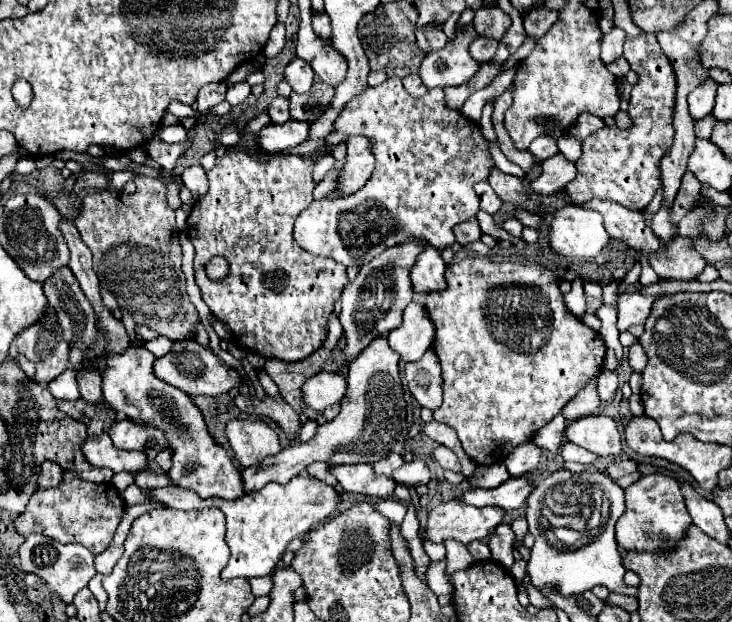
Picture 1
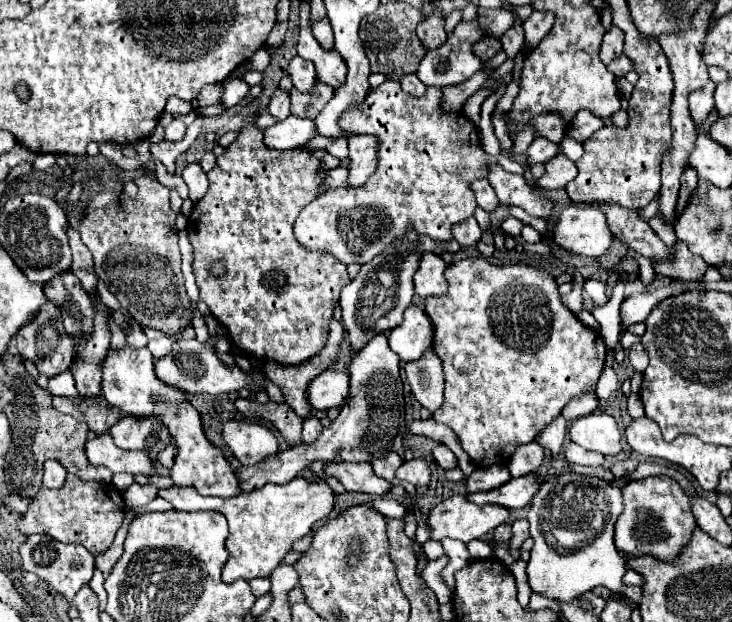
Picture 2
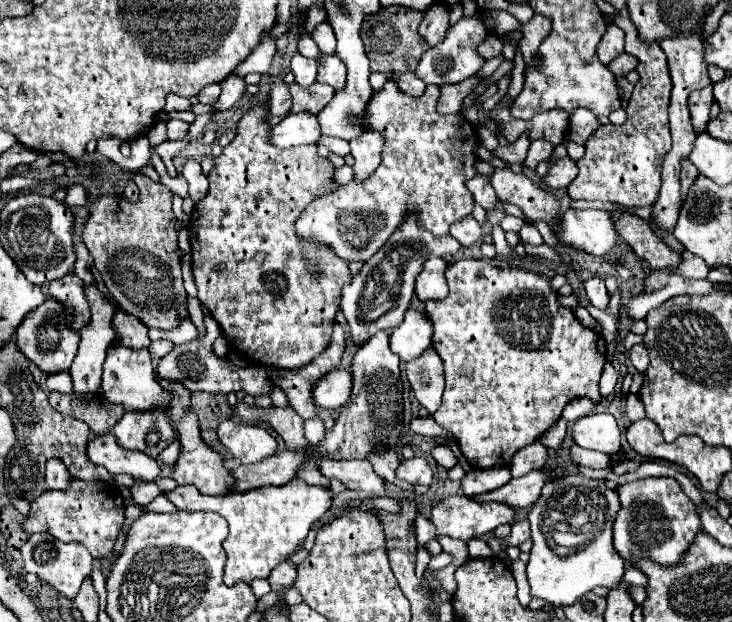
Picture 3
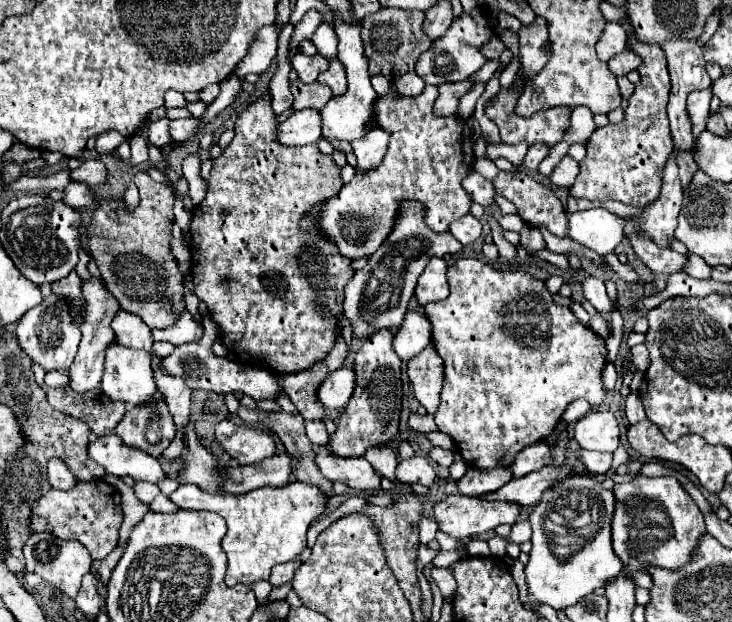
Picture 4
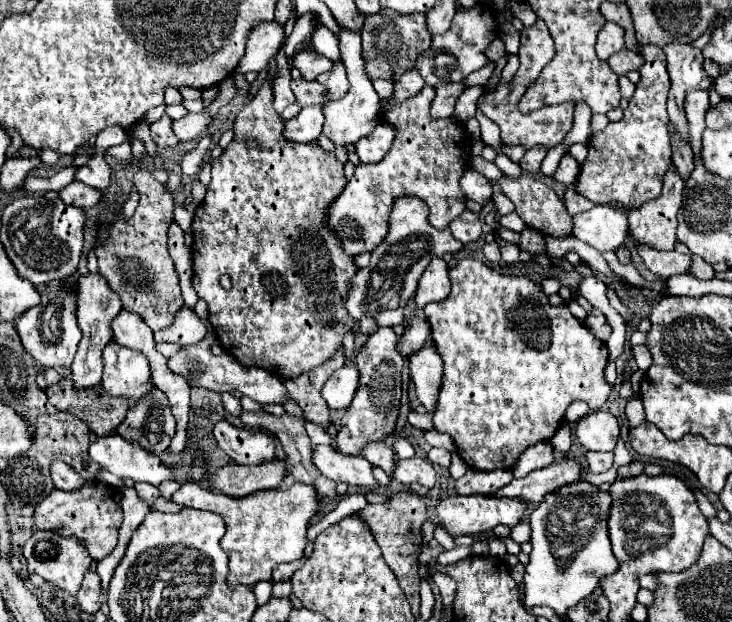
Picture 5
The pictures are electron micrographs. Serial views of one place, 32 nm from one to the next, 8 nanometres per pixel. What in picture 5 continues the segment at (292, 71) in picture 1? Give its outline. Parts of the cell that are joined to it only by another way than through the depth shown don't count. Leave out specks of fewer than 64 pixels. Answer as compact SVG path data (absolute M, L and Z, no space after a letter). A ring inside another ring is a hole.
M300 50L292 58L292 64L294 64L294 68L298 68L302 72L302 78L306 78L306 80L314 80L318 74L328 72L334 66L334 62L328 60L326 56L320 56L316 52L306 52L306 50Z

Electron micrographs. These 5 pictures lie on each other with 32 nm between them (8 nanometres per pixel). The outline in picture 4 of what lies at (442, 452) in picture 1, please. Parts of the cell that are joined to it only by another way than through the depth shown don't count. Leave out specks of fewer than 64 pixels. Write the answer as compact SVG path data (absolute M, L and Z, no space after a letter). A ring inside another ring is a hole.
M432 448L430 450L430 460L434 460L436 464L440 464L444 468L448 468L452 464L452 456L454 454L450 450L444 450L444 448Z

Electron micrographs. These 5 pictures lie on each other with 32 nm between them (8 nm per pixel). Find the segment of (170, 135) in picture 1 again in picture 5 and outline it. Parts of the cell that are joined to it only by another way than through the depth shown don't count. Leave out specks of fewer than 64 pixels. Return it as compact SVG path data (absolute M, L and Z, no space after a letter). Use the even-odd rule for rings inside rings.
M204 108L202 112L194 114L194 112L188 112L184 118L176 120L172 124L174 128L174 134L180 138L180 140L198 140L206 134L208 126L212 124L212 116L210 112Z

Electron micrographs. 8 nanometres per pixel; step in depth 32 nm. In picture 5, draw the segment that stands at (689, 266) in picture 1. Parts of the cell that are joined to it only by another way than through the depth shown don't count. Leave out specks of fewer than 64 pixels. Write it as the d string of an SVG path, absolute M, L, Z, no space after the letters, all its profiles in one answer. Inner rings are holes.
M692 256L694 264L692 264L692 272L696 278L700 280L712 280L714 278L714 270L706 260L700 260L700 256Z

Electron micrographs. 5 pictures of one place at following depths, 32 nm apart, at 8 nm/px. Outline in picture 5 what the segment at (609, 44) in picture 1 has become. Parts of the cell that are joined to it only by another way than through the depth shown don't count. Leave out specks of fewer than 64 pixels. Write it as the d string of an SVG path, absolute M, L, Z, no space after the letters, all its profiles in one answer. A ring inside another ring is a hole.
M606 22L596 40L596 54L600 60L608 60L614 52L624 48L624 30L618 24Z

